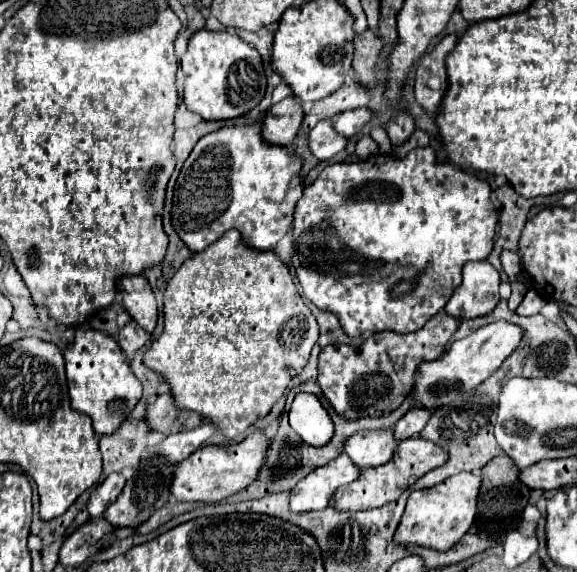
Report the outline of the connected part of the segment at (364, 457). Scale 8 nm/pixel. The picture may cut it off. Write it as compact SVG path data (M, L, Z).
M390 429L380 431L360 431L348 441L344 441L344 453L354 461L358 469L368 469L376 465L384 465L392 459L398 441L392 437Z

